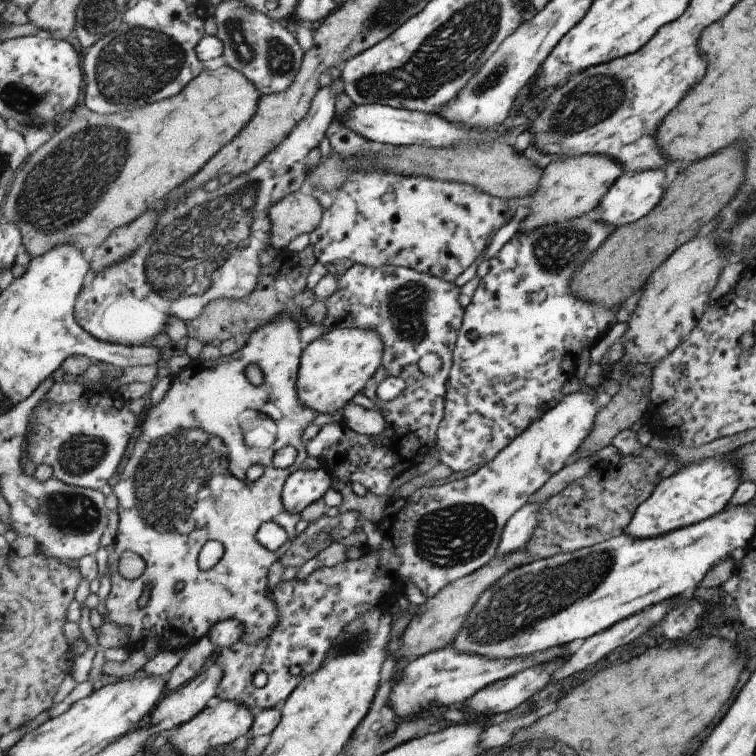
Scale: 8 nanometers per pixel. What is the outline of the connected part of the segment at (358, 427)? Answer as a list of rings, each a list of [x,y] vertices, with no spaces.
[[[355,402],[349,403],[343,410],[343,421],[355,432],[362,435],[378,435],[384,431],[387,421],[379,410],[363,408]]]

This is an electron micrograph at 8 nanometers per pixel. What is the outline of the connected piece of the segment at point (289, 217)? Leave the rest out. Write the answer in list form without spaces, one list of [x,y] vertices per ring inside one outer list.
[[[297,191],[282,198],[270,208],[270,245],[276,251],[285,249],[299,234],[311,234],[322,223],[325,211],[317,194],[309,191]]]

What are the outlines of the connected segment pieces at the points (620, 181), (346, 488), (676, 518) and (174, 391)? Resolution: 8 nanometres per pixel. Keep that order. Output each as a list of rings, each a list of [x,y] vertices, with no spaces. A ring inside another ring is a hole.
[[[663,169],[636,172],[622,171],[615,184],[602,198],[602,202],[598,206],[599,213],[597,217],[595,216],[595,220],[618,228],[618,226],[632,223],[644,217],[657,204],[663,194],[661,186],[664,184],[665,174],[661,170]]]
[[[409,468],[407,472],[403,472],[401,476],[397,476],[397,478],[393,480],[391,488],[384,495],[378,495],[368,491],[366,495],[362,497],[358,497],[352,492],[350,483],[332,478],[333,484],[331,484],[331,487],[337,488],[337,490],[343,494],[343,504],[336,507],[338,513],[342,514],[347,511],[357,511],[365,519],[375,524],[376,527],[379,526],[384,517],[383,511],[395,498],[393,494],[397,492],[399,486],[411,479],[411,474],[413,473],[413,476],[418,475],[417,468]]]
[[[728,454],[689,463],[654,486],[651,494],[635,508],[625,527],[626,535],[635,540],[652,539],[701,522],[728,506],[739,483],[738,469]]]
[[[283,311],[276,319],[269,321],[264,327],[258,328],[258,331],[252,332],[251,336],[247,338],[238,351],[231,353],[228,356],[221,356],[217,360],[202,365],[200,361],[193,361],[189,366],[185,367],[182,373],[179,373],[174,380],[171,381],[170,388],[167,394],[164,395],[162,401],[156,405],[147,405],[141,415],[141,434],[138,436],[136,443],[132,449],[130,457],[120,474],[120,480],[113,486],[114,494],[118,499],[117,513],[119,516],[117,533],[114,541],[114,551],[110,552],[107,557],[107,566],[109,567],[109,574],[111,578],[111,591],[106,600],[106,614],[105,620],[118,624],[120,627],[131,626],[130,635],[128,638],[127,648],[130,650],[139,650],[143,648],[143,644],[147,644],[149,640],[159,640],[165,648],[169,648],[169,640],[167,644],[161,640],[161,628],[173,628],[177,632],[181,632],[183,636],[191,636],[195,640],[209,636],[211,629],[219,621],[231,617],[238,618],[244,622],[246,632],[243,640],[248,645],[257,645],[260,641],[267,639],[278,626],[280,622],[280,608],[278,602],[271,596],[272,590],[269,590],[269,568],[275,562],[281,560],[285,554],[285,549],[279,549],[273,552],[272,550],[258,547],[257,533],[262,527],[262,524],[270,523],[271,521],[278,522],[289,533],[289,545],[298,537],[297,524],[301,522],[302,516],[287,512],[285,508],[282,492],[286,486],[287,479],[290,478],[294,472],[301,470],[301,465],[308,457],[308,450],[306,444],[303,444],[303,432],[307,430],[307,426],[311,424],[311,420],[315,418],[317,413],[310,408],[307,408],[298,397],[298,372],[302,360],[302,354],[305,350],[301,345],[301,329],[302,324],[292,315],[291,311]],[[256,364],[264,377],[264,381],[260,385],[255,385],[249,378],[247,378],[247,366]],[[262,426],[266,431],[277,435],[273,444],[270,447],[256,447],[255,444],[247,444],[247,431],[253,427]],[[293,445],[298,450],[297,462],[291,469],[280,469],[273,464],[275,453],[283,447]],[[255,464],[260,464],[264,468],[262,476],[254,482],[247,481],[247,470]],[[209,541],[221,541],[226,546],[225,556],[221,562],[211,570],[204,571],[199,568],[198,558],[203,550],[203,547]],[[125,550],[130,550],[137,553],[145,561],[145,571],[138,579],[127,580],[119,574],[119,558]],[[143,586],[151,586],[149,592],[149,599],[145,607],[139,608],[139,595],[143,594]]]

